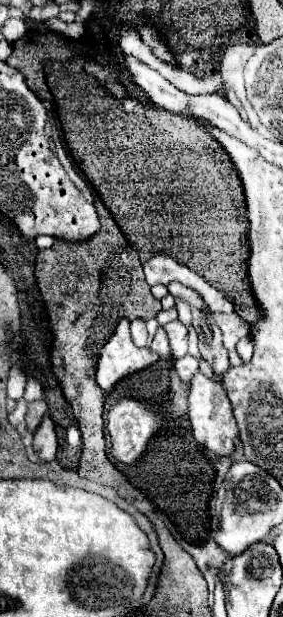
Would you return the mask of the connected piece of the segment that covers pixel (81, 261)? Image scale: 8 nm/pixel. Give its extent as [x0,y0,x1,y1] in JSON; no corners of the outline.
[35,201,203,579]

